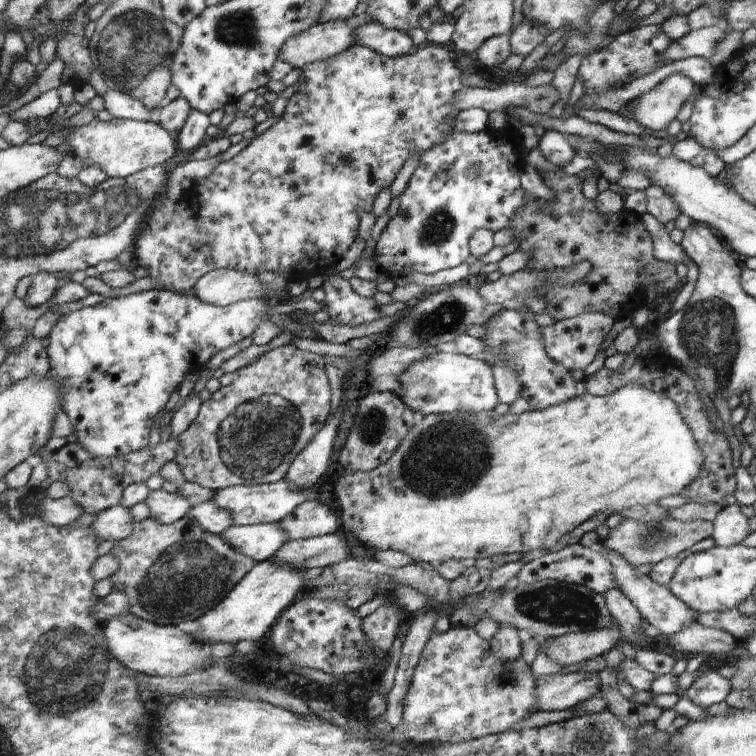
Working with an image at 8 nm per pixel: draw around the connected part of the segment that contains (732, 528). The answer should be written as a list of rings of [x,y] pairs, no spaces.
[[[738,503],[720,510],[713,520],[711,537],[715,544],[721,547],[739,545],[751,534],[748,520],[749,518],[742,514],[742,508]]]

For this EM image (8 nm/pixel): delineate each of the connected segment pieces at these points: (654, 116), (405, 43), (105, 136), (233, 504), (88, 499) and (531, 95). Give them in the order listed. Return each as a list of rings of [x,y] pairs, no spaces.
[[[674,73],[662,80],[650,91],[644,92],[618,110],[620,116],[634,120],[645,130],[666,130],[676,118],[684,100],[694,90],[691,77]]]
[[[371,21],[354,30],[356,44],[371,48],[372,52],[396,58],[411,52],[414,46],[408,33],[399,30],[388,30],[382,24]]]
[[[94,119],[84,126],[74,128],[68,134],[68,144],[70,144],[70,153],[82,160],[83,168],[88,166],[100,166],[102,170],[109,177],[126,178],[130,174],[140,172],[148,167],[155,167],[158,165],[165,166],[167,162],[176,154],[176,143],[172,137],[162,126],[154,121],[138,121],[134,119],[111,119],[110,121],[103,121]]]
[[[282,479],[275,483],[257,485],[236,485],[216,490],[212,502],[230,512],[233,525],[272,524],[281,522],[284,516],[292,514],[300,504],[314,495],[312,490],[292,490],[288,482]]]
[[[76,434],[66,438],[51,437],[46,440],[43,448],[37,452],[35,461],[42,461],[46,464],[46,474],[53,482],[63,480],[68,484],[68,495],[82,512],[98,515],[103,510],[108,510],[118,505],[120,496],[123,496],[124,488],[131,484],[145,483],[150,474],[158,474],[160,468],[173,460],[178,448],[177,436],[168,438],[166,442],[159,442],[154,448],[142,448],[139,454],[128,454],[107,458],[99,456],[94,458],[88,450],[84,450]]]
[[[505,83],[489,87],[468,87],[456,95],[456,108],[468,109],[472,106],[484,108],[487,112],[507,112],[509,107],[528,109],[544,114],[561,100],[561,95],[551,84],[537,87],[525,83]]]

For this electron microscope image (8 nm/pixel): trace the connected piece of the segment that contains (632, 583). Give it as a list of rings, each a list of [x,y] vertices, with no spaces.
[[[599,548],[604,553],[605,557],[611,561],[612,568],[615,570],[616,582],[619,589],[626,595],[626,598],[636,606],[642,618],[649,622],[654,628],[658,628],[661,634],[672,636],[678,634],[680,630],[696,624],[696,610],[688,608],[675,594],[670,592],[670,589],[665,586],[660,586],[656,582],[652,582],[648,575],[642,576],[635,566],[630,562],[626,562],[620,554],[616,552],[608,552],[604,548]]]

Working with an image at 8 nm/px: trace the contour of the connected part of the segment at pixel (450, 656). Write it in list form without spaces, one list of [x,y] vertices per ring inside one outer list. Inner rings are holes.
[[[450,626],[446,632],[432,634],[420,654],[410,688],[402,700],[402,720],[407,724],[407,736],[416,744],[458,744],[503,733],[514,724],[528,718],[538,708],[537,678],[524,658],[502,662],[492,652],[491,644],[478,636],[474,627]]]

